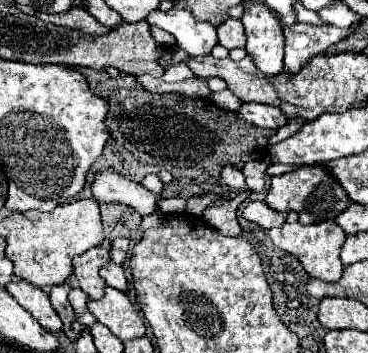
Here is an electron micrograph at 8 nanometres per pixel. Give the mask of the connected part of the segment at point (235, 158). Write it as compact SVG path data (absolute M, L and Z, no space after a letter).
M79 67L93 93L109 101L107 127L111 137L135 155L141 163L157 167L197 167L219 179L221 169L231 163L239 169L249 161L261 161L267 155L267 139L275 133L245 123L237 113L223 111L211 99L191 99L177 93L149 93L133 75L109 77L105 71Z

